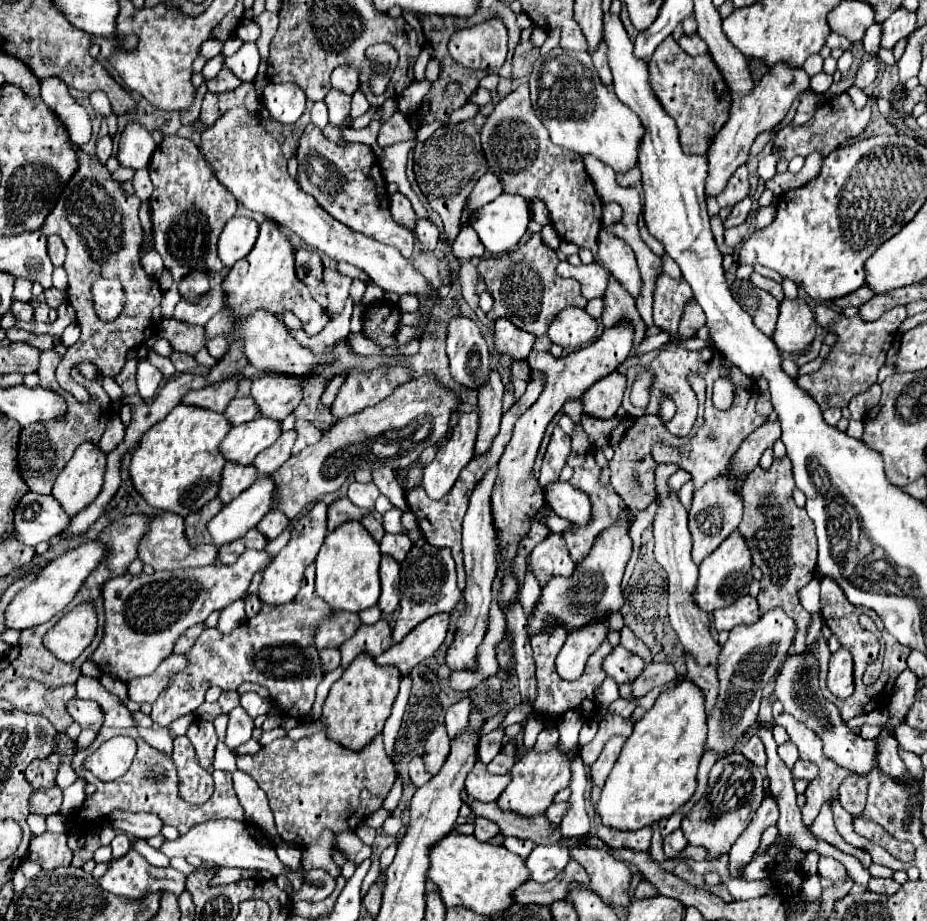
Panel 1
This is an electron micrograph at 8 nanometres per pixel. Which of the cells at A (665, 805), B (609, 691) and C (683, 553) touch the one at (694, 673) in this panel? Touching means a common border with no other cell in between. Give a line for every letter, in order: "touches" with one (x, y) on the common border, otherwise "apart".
A: touches (699, 692)
B: apart
C: touches (697, 660)

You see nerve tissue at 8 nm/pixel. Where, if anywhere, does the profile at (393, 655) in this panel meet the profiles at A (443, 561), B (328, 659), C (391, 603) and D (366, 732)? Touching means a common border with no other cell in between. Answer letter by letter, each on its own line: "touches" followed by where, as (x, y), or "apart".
A: touches (418, 624)
B: apart
C: apart
D: touches (388, 665)

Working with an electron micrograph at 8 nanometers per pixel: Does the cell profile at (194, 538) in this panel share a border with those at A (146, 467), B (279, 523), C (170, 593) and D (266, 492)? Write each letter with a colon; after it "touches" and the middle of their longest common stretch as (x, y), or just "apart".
A: touches (201, 507)
B: apart
C: apart
D: touches (209, 521)

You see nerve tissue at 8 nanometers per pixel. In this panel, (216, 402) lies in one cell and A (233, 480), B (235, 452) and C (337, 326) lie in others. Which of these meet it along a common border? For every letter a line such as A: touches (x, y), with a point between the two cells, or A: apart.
A: apart
B: apart
C: apart

